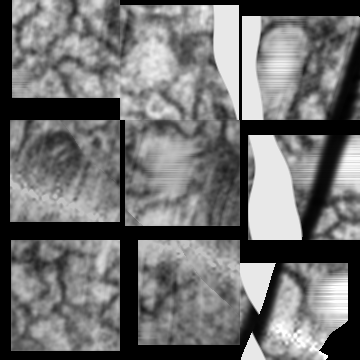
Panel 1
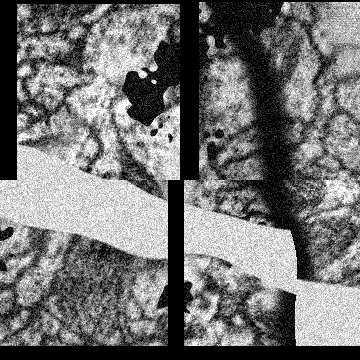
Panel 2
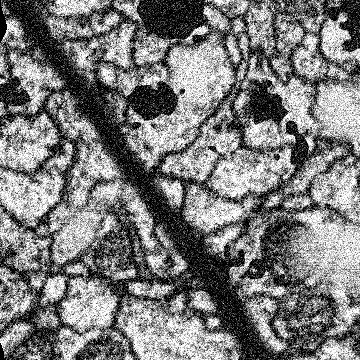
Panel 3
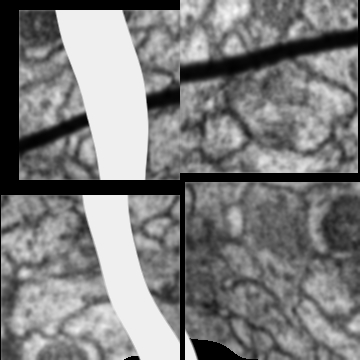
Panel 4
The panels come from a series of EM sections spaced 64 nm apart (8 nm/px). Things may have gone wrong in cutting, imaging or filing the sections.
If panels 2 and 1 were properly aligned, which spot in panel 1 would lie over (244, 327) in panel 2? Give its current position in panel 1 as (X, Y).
(319, 60)

